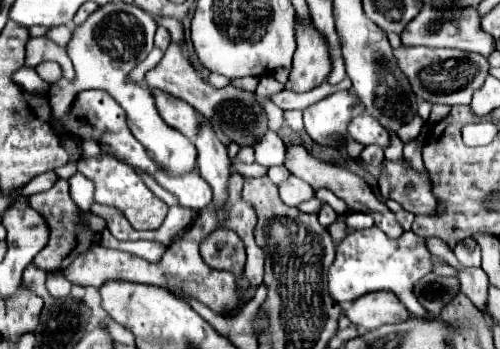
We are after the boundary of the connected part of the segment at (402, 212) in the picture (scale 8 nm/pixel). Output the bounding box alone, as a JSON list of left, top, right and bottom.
[385,200,413,230]

